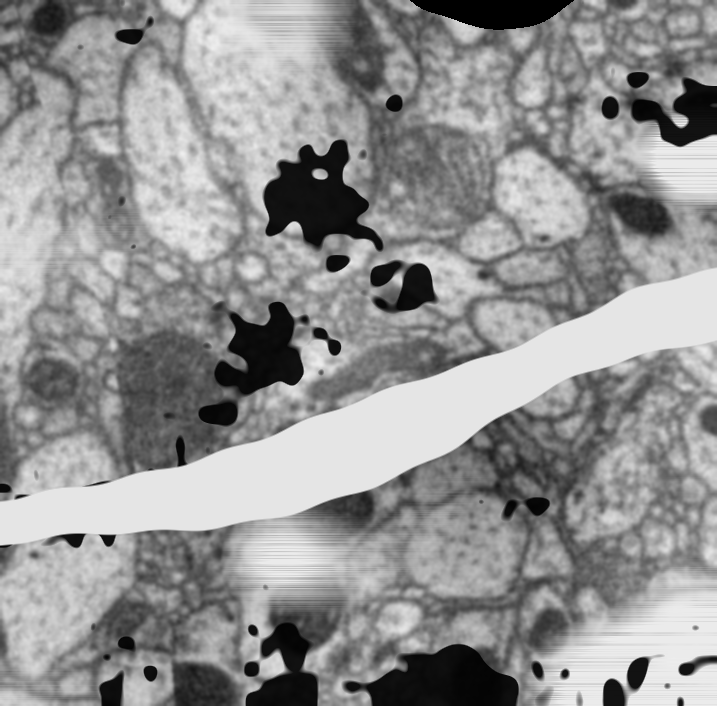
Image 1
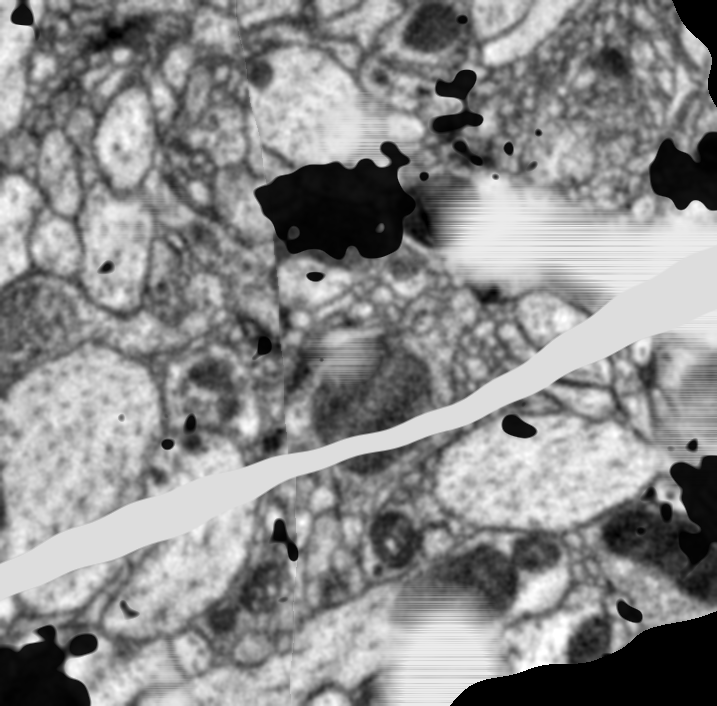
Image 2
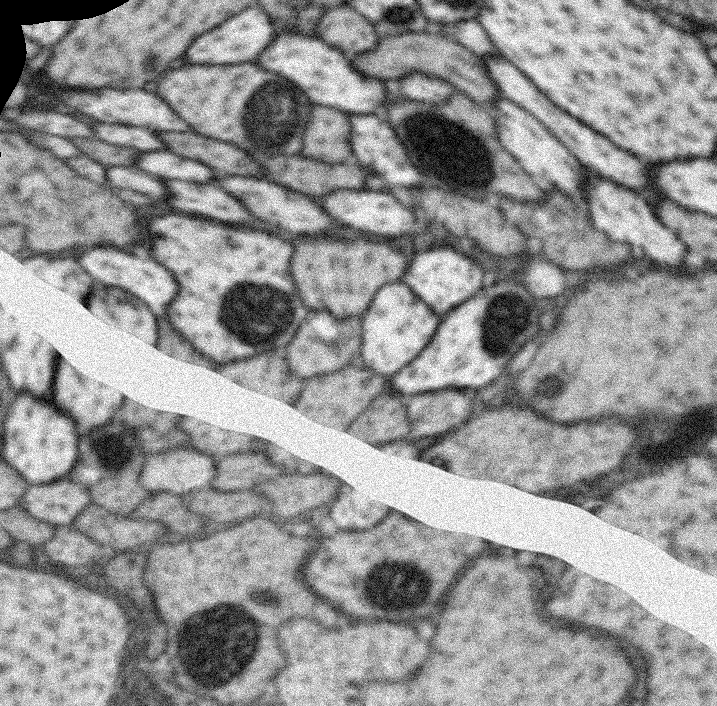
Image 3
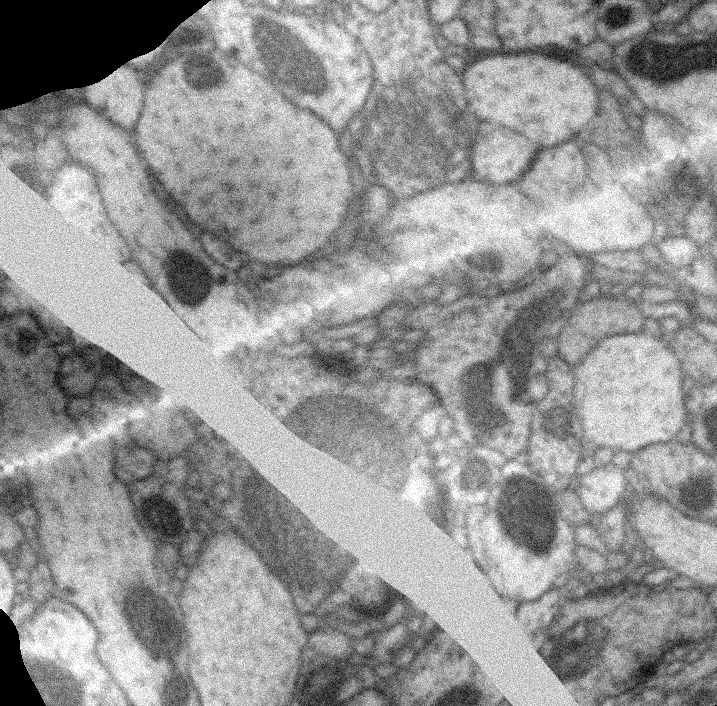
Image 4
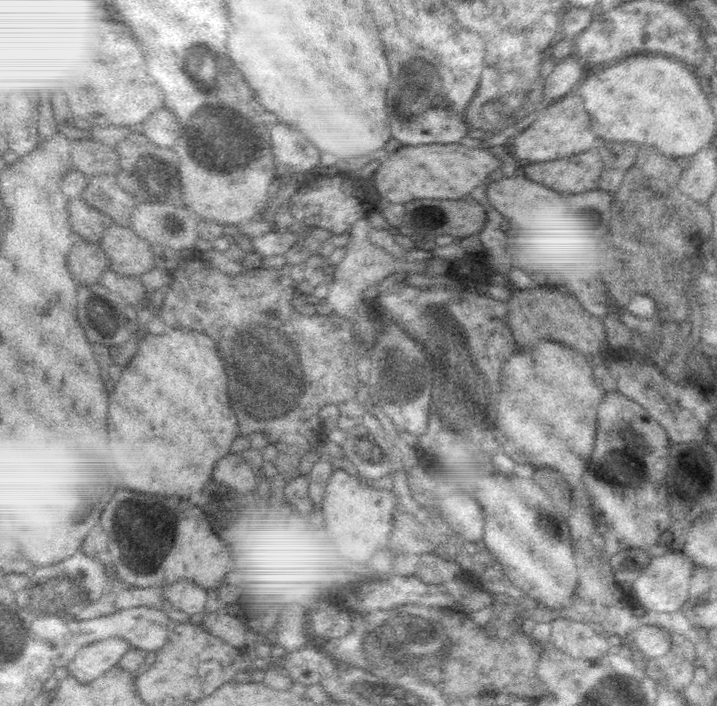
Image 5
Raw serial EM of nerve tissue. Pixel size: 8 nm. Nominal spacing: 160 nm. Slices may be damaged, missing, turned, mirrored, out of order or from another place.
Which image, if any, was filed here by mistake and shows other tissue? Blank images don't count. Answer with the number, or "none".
3

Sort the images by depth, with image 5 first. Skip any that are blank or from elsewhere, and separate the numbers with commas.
5, 4, 1, 2

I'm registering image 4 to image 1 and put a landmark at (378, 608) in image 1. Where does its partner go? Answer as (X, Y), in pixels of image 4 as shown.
(585, 482)

